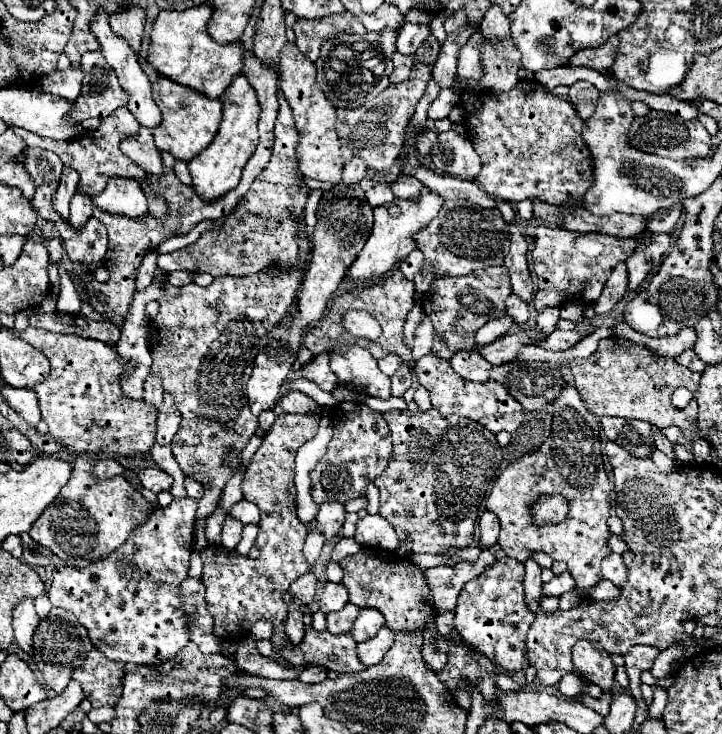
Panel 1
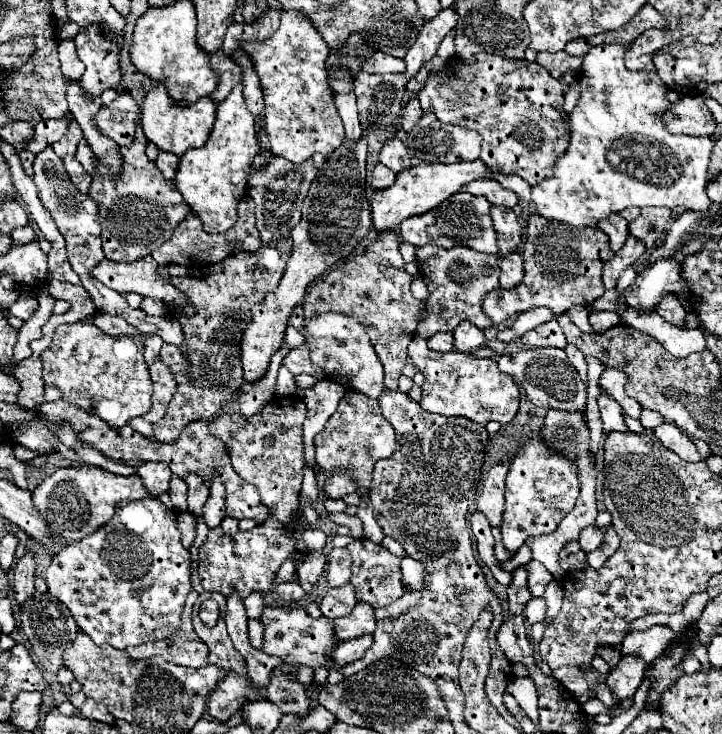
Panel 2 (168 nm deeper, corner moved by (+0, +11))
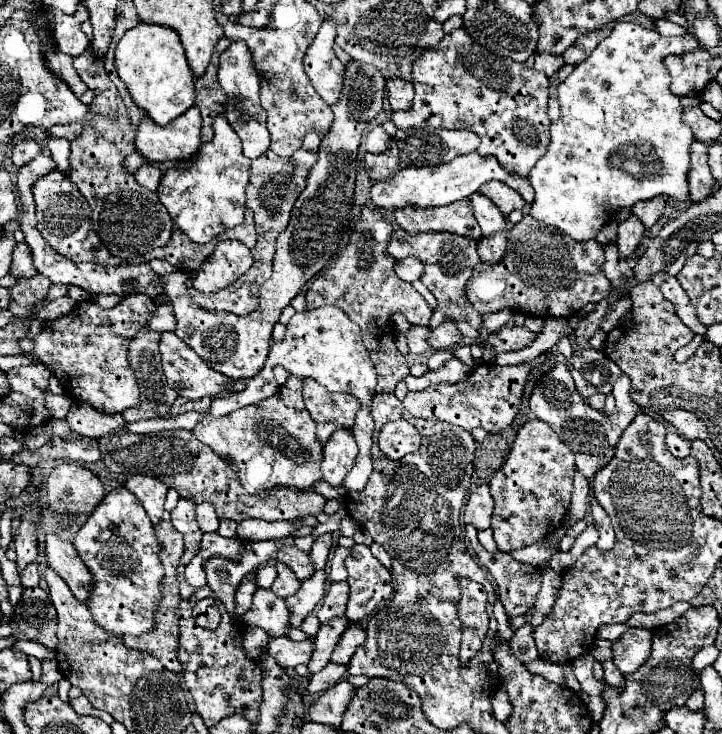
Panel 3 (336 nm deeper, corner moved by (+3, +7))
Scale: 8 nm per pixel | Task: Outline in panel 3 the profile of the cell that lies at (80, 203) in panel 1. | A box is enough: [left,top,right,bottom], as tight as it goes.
[46,134,70,174]

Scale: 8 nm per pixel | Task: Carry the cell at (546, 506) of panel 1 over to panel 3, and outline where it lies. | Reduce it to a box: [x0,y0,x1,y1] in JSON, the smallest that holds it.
[490,420,576,553]

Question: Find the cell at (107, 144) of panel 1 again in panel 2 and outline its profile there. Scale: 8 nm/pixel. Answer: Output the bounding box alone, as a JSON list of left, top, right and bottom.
[75,140,95,174]

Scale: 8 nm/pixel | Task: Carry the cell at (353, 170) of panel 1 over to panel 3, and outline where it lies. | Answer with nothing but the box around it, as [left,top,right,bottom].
[304,18,344,104]

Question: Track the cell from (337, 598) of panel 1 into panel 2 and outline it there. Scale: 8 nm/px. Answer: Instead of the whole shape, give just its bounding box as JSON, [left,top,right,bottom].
[327,548,351,588]

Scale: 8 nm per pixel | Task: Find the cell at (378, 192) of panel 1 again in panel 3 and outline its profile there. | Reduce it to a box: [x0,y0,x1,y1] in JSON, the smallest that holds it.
[364,138,400,180]

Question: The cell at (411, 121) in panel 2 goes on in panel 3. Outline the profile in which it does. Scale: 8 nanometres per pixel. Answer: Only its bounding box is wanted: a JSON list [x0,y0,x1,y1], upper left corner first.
[386,76,414,110]

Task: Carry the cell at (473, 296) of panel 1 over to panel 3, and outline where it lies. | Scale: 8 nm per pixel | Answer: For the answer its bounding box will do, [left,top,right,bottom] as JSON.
[388,228,480,330]

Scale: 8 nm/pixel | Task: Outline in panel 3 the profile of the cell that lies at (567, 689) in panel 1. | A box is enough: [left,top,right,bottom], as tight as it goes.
[510,624,540,662]

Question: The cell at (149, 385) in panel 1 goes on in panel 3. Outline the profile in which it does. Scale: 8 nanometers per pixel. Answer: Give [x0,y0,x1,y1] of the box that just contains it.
[148,296,176,330]

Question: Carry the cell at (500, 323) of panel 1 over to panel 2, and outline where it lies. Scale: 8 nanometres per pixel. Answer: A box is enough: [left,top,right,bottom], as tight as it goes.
[483,214,613,324]

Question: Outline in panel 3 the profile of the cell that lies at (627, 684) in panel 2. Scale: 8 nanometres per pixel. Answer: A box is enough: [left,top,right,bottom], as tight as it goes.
[612,628,652,674]

